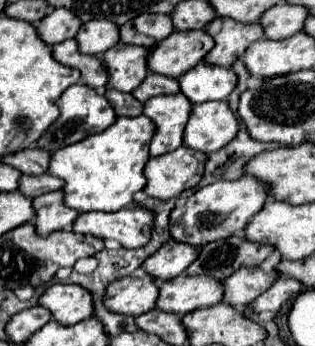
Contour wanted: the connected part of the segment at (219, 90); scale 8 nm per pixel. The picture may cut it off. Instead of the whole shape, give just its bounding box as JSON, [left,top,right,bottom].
[179,61,237,103]

